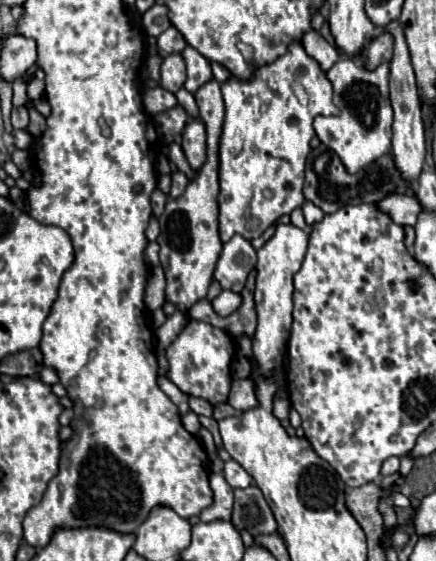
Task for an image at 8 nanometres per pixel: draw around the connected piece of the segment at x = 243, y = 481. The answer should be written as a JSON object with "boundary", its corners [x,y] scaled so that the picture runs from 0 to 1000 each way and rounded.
{"boundary":[[[523,822],[514,829],[514,850],[532,868],[573,868],[578,865],[578,850],[541,822]]]}

